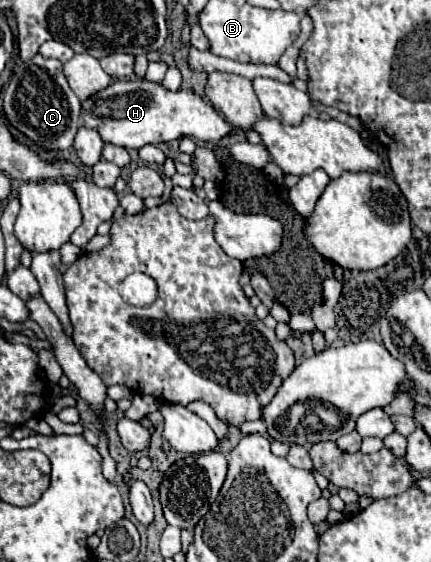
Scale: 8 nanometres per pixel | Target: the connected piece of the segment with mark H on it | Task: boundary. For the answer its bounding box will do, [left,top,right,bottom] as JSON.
[82,80,234,150]

